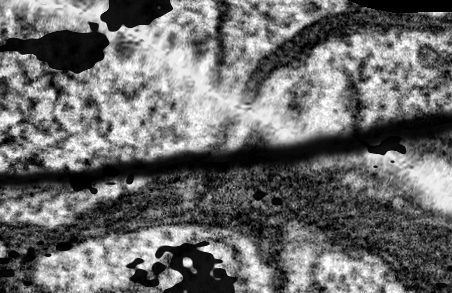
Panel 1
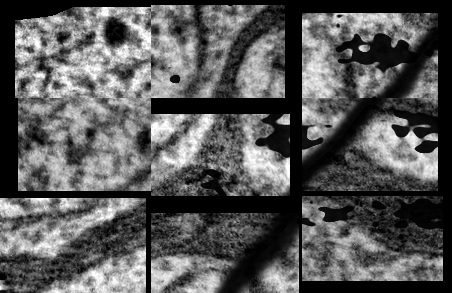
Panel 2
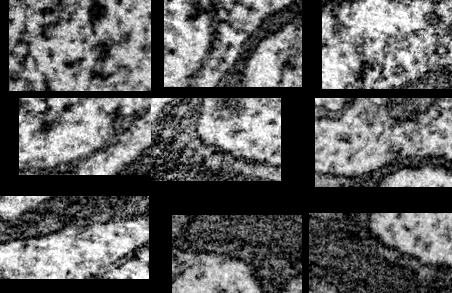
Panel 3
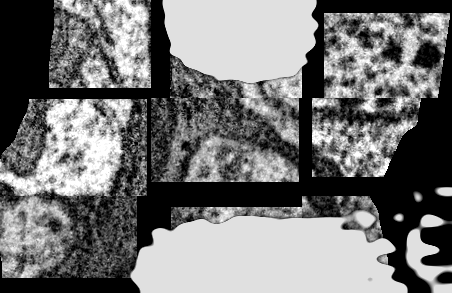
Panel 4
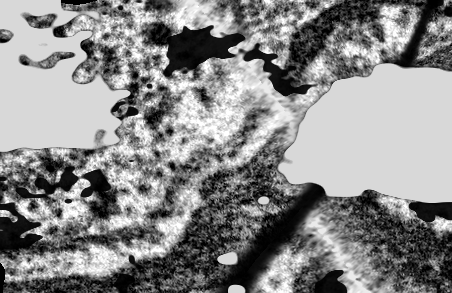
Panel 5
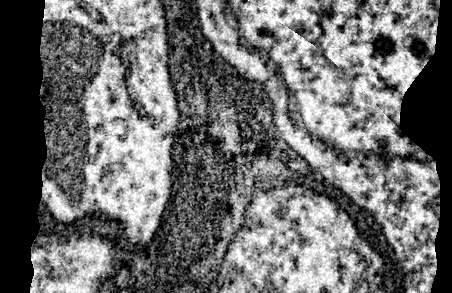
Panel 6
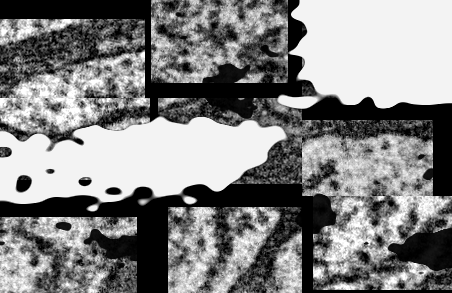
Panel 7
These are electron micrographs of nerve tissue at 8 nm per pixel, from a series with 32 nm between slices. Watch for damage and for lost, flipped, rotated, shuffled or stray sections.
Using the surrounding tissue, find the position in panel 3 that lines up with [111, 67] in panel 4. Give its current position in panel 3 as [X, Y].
[125, 259]

